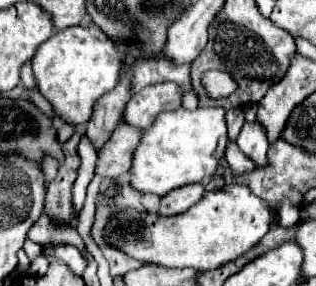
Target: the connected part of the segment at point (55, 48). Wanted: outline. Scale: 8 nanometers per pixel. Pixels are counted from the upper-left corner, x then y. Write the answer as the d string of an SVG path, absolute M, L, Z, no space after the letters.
M72 26L56 32L42 42L32 58L32 70L40 94L52 104L54 114L72 124L86 124L92 116L94 102L116 86L122 68L122 54L100 28Z

